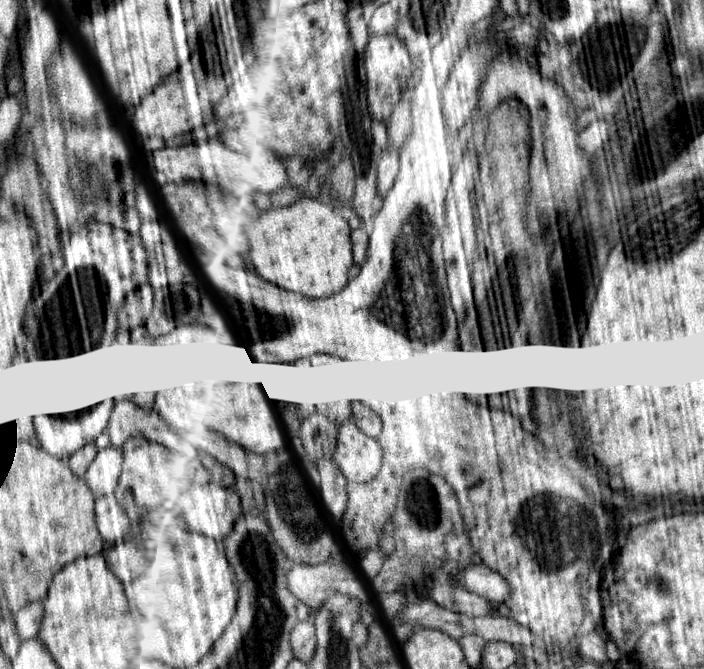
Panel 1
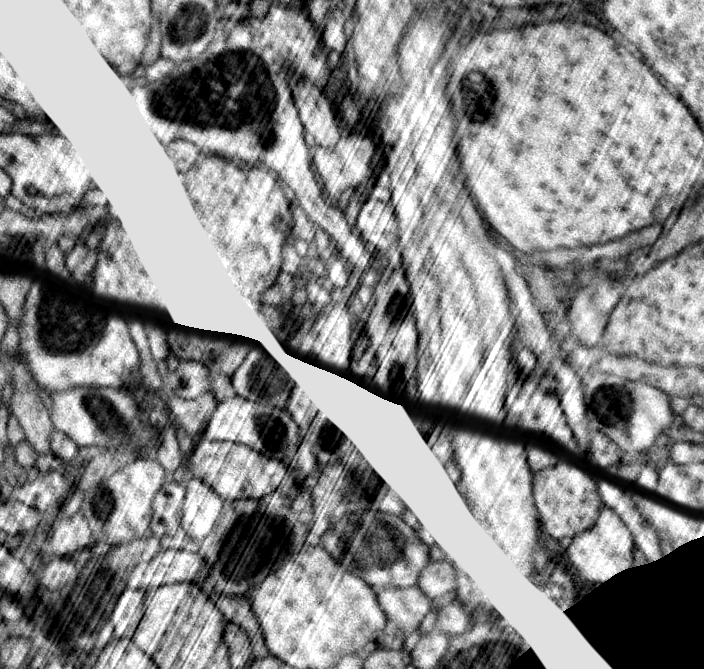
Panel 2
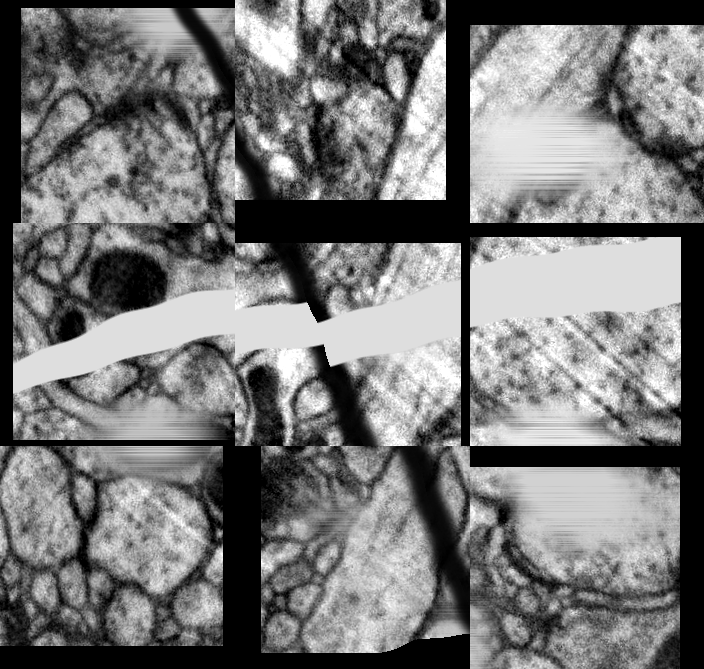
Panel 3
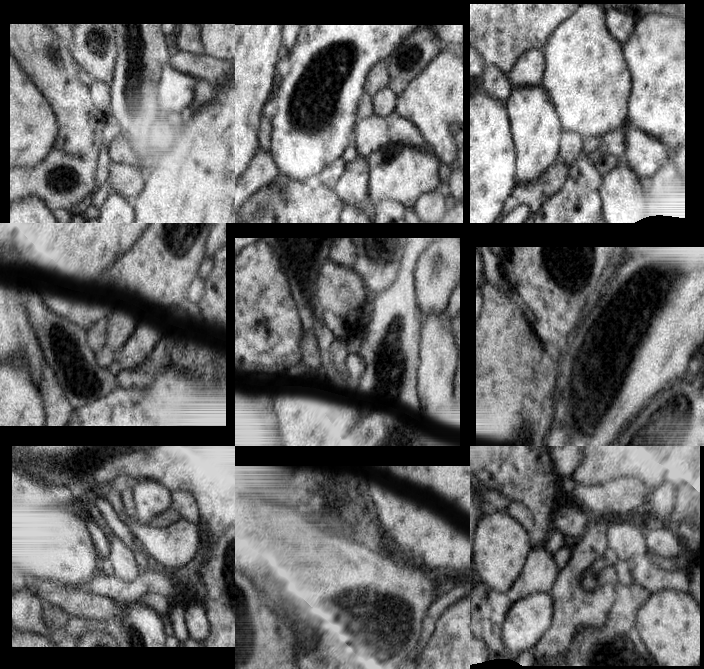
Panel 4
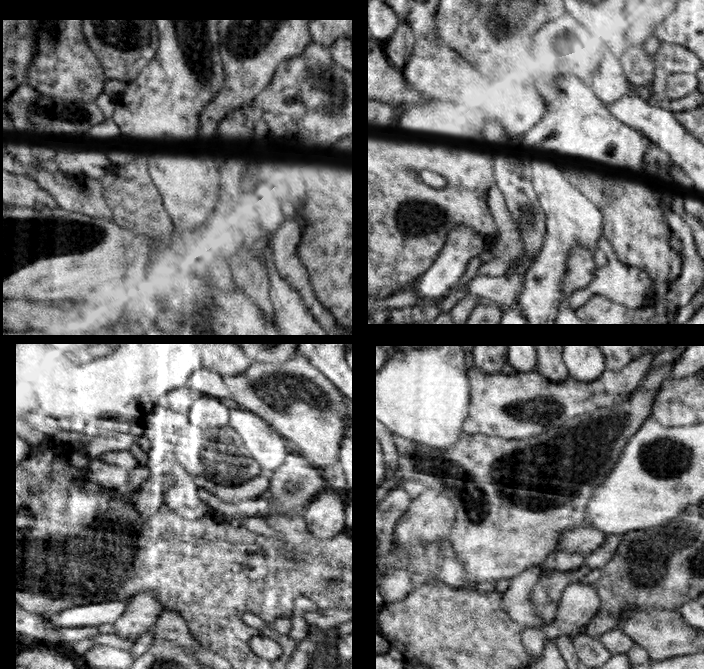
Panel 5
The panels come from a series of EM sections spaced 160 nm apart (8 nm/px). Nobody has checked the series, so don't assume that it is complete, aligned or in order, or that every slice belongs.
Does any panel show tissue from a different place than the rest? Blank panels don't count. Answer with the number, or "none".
5

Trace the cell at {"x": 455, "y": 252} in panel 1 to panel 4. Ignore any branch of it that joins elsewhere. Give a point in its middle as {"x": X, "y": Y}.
{"x": 440, "y": 354}

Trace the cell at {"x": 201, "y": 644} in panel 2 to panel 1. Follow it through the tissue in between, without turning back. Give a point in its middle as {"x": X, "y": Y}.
{"x": 86, "y": 623}

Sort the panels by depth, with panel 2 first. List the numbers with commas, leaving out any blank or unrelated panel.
2, 3, 4, 1

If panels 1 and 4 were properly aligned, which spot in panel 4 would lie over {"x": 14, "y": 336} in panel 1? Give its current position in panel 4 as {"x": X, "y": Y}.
{"x": 261, "y": 126}

